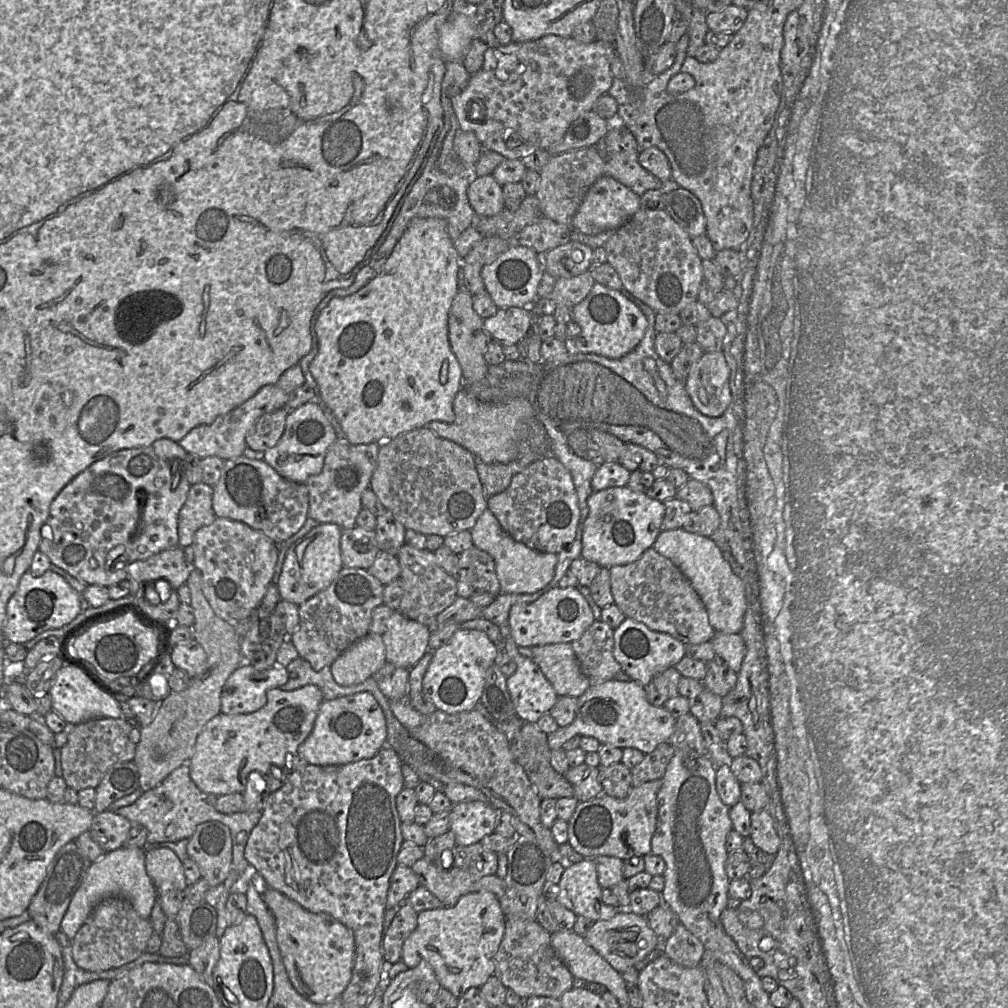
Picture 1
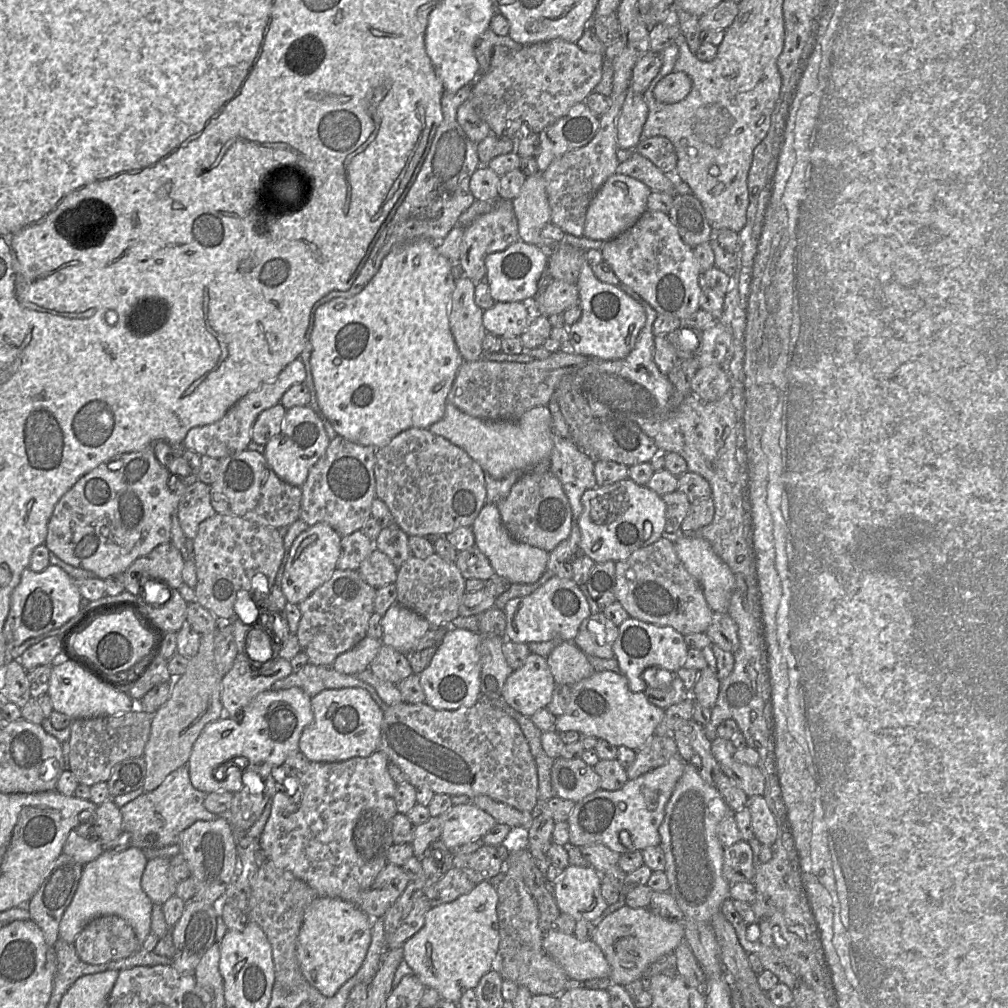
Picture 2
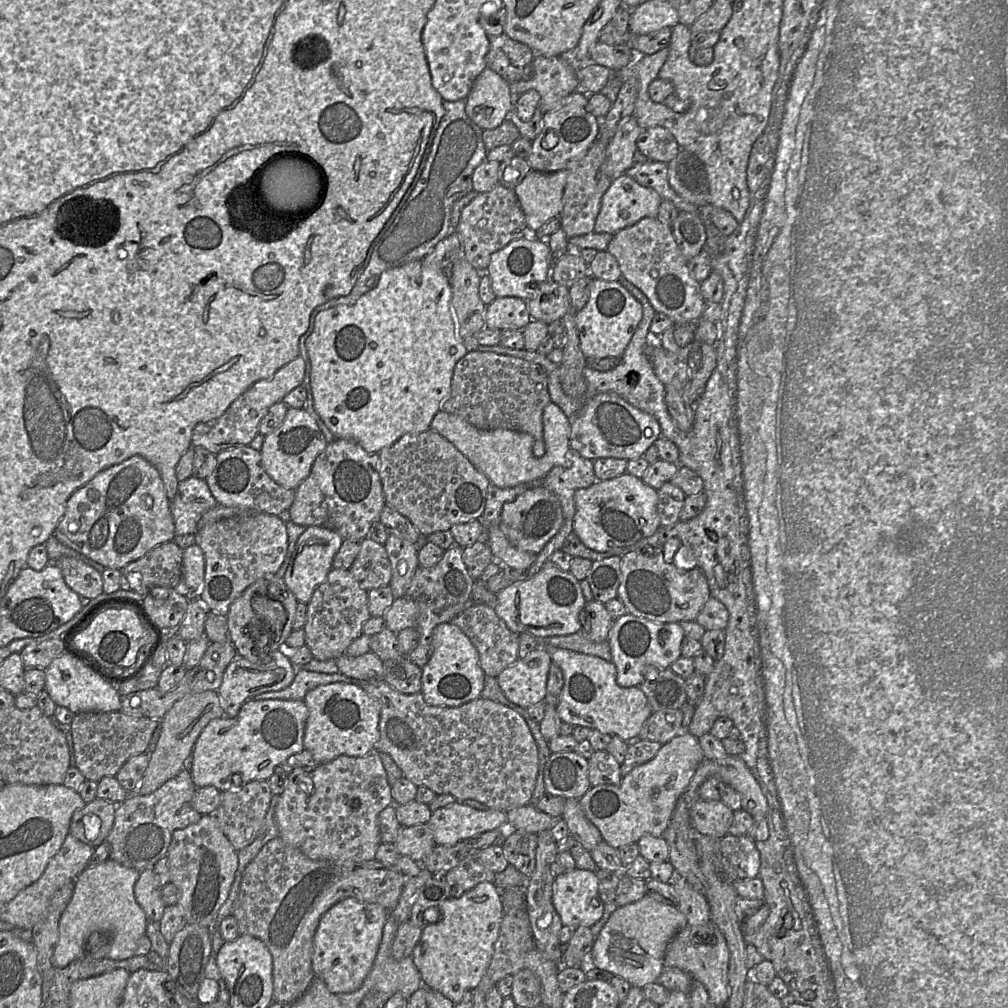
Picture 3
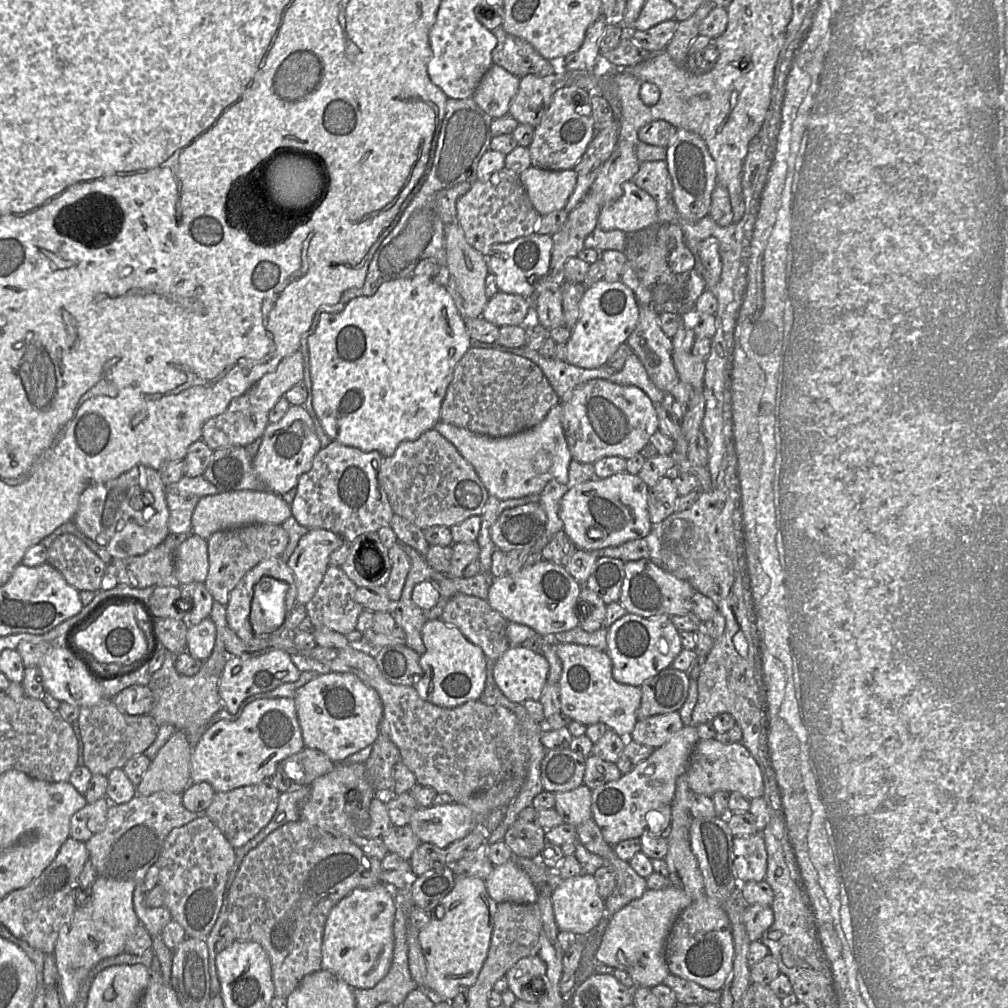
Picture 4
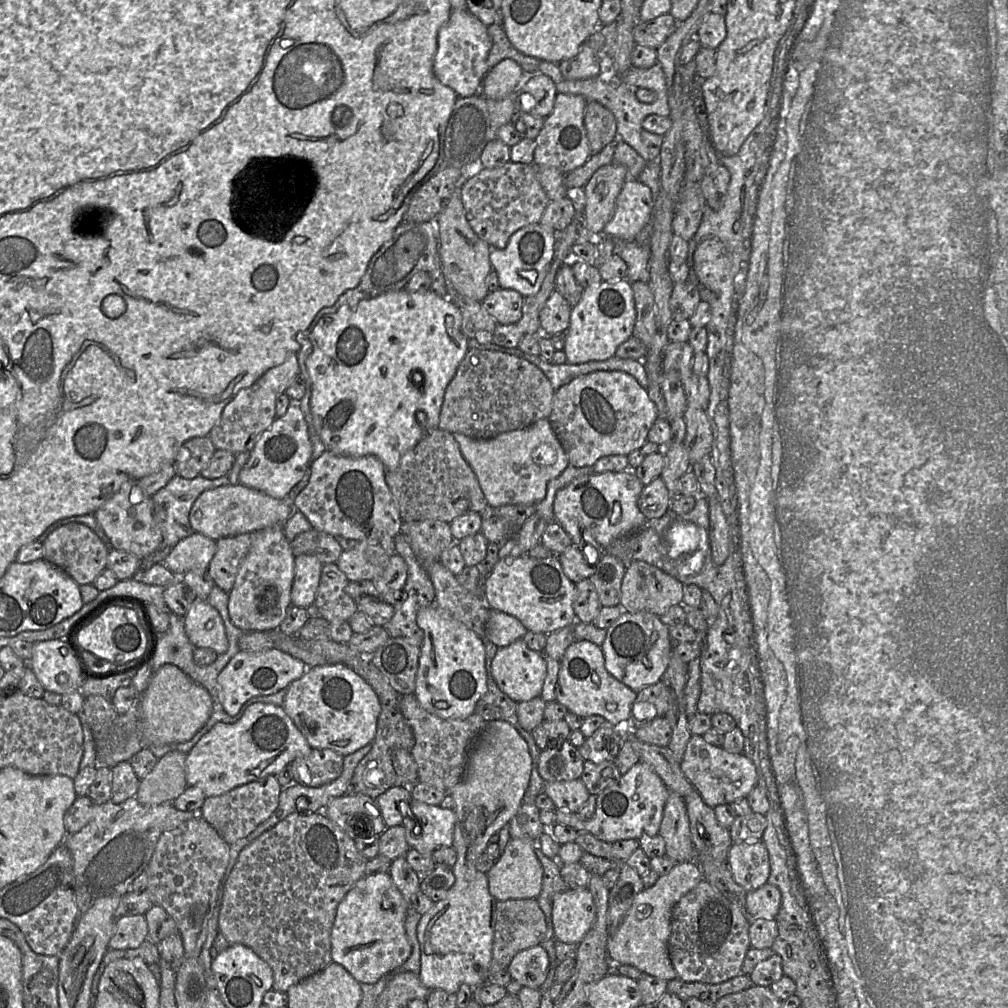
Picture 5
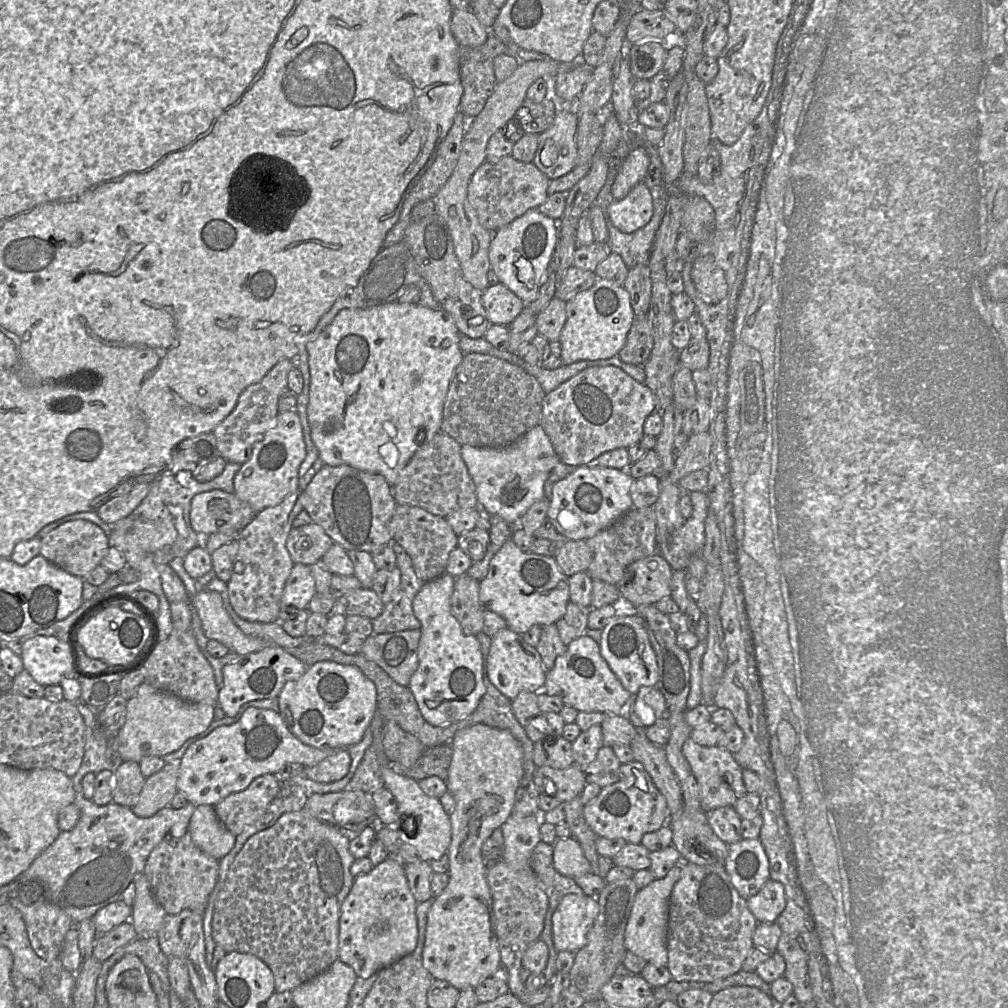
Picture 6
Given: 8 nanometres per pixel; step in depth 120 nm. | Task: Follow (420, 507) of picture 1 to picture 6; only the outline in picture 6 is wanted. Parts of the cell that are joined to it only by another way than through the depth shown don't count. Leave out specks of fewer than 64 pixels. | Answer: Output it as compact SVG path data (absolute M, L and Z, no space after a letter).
M442 431L431 440L419 443L419 448L399 473L392 492L397 504L420 507L442 517L479 506L474 482L461 456L461 445Z

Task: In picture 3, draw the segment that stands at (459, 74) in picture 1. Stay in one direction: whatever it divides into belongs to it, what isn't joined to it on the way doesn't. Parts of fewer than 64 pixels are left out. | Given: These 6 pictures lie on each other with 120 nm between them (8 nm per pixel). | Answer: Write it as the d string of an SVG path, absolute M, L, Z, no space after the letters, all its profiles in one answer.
M465 99L457 101L443 100L445 115L439 123L433 140L432 149L421 177L408 200L401 207L390 228L374 247L368 265L358 278L352 291L346 295L349 299L358 299L375 288L382 272L401 267L413 261L422 260L451 232L450 216L452 207L458 199L473 190L473 171L479 164L486 160L487 154L482 140L483 130L468 117L465 112L465 105Z

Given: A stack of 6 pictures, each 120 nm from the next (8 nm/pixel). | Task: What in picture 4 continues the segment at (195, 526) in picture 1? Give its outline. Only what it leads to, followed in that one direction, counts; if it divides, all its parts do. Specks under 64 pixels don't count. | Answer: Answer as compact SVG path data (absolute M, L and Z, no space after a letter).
M183 475L178 482L165 486L169 509L168 529L174 534L192 534L192 515L199 500L204 496L220 493L219 489L202 475Z

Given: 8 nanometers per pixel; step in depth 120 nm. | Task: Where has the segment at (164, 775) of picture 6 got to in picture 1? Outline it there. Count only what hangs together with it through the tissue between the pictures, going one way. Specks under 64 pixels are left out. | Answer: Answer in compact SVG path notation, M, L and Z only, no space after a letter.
M194 566L186 581L191 593L190 605L194 611L194 624L192 626L193 638L203 648L206 654L206 671L198 678L192 678L190 686L180 692L170 691L168 696L159 703L153 721L140 729L140 740L135 750L133 762L139 773L139 789L146 792L159 785L173 770L182 764L187 764L194 753L197 737L204 725L213 717L221 713L221 692L228 677L243 664L240 649L241 638L235 631L234 625L218 617L206 600L201 588L201 573Z

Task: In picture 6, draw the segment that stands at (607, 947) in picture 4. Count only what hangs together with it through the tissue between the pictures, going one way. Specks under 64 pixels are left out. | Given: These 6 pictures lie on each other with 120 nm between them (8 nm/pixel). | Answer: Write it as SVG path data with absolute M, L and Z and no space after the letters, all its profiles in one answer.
M682 864L675 865L660 879L638 890L630 912L624 934L624 946L627 951L644 959L655 966L666 966L668 952L666 944L669 900L674 885L679 880Z

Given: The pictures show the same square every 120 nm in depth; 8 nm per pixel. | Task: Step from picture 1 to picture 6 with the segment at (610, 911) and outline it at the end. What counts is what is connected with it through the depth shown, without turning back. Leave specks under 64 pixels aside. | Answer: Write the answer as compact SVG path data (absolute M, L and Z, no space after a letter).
M565 895L552 916L552 938L557 952L576 953L582 949L598 913L599 905L595 897Z

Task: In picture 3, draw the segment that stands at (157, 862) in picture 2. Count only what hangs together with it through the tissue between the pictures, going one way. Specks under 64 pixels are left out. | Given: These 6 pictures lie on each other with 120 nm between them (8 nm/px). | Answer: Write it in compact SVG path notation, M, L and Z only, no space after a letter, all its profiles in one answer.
M152 868L140 872L134 886L134 895L146 915L147 923L149 921L160 922L166 905L161 897L161 886Z

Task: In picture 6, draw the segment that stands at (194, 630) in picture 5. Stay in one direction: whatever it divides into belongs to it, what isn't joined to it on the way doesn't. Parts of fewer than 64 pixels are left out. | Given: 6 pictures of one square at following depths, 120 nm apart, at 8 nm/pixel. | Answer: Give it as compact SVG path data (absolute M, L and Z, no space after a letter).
M202 589L191 598L191 605L198 613L205 636L222 643L230 652L246 655L274 645L243 633L225 609L221 594L216 591Z

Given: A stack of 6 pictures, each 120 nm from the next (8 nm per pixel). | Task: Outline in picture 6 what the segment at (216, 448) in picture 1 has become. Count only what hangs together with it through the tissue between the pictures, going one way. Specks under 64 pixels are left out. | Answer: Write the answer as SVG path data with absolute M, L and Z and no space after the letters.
M283 359L276 363L257 383L246 387L240 394L235 408L213 430L217 448L227 462L242 465L252 454L254 444L264 438L265 432L275 422L280 394L288 389L288 373L294 365L293 360Z

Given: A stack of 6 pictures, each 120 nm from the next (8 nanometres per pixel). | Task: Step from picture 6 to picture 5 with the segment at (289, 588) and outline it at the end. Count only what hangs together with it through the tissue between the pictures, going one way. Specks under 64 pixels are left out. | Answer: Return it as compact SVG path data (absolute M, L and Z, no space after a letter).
M301 554L294 560L291 606L307 608L314 603L323 563L314 555Z

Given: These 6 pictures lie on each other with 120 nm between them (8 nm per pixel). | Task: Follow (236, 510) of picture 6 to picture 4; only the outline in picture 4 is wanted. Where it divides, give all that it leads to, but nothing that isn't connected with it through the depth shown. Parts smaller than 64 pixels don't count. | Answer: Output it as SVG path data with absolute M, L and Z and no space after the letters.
M238 490L202 497L192 515L192 533L207 540L213 533L250 524L281 525L291 516L291 507L282 496L269 490Z

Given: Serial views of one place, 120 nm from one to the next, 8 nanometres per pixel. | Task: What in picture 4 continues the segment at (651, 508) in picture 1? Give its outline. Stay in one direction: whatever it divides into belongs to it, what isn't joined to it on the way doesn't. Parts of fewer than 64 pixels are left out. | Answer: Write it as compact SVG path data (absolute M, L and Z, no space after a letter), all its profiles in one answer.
M627 472L604 479L593 478L569 489L561 498L559 515L563 530L582 550L598 550L644 538L652 529L648 513L649 487Z

